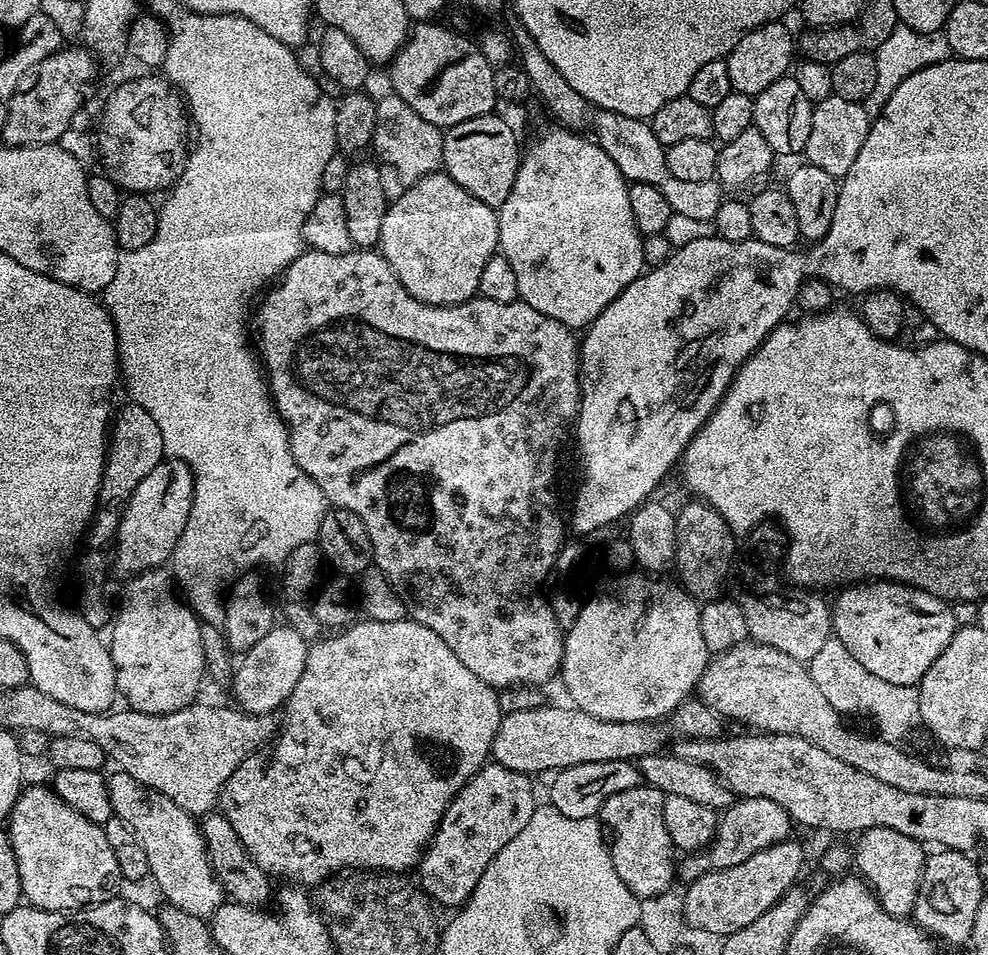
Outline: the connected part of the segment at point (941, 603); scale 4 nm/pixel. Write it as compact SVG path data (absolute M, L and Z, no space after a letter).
M872 578L867 582L856 582L839 589L836 601L831 601L832 630L835 639L850 650L854 662L862 662L870 674L878 674L885 682L894 682L898 686L919 685L920 679L934 666L938 654L950 646L957 630L952 604L937 593L926 588L913 586L908 582L897 582L891 578Z

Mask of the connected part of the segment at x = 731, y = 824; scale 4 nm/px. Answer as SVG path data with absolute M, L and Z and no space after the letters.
M746 796L723 809L716 826L716 835L711 844L707 845L709 869L729 868L746 862L758 850L766 850L778 842L789 839L793 835L794 821L787 810L778 806L770 798Z

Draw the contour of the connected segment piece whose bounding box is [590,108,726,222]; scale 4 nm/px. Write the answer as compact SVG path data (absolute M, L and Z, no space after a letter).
M596 108L590 116L590 132L600 148L610 154L610 162L618 166L625 180L634 184L646 182L658 186L665 195L666 202L670 202L673 212L687 214L689 218L715 221L720 201L726 196L720 181L713 178L702 182L686 182L682 178L674 178L674 174L670 174L670 166L666 166L665 145L660 144L658 138L654 138L654 130L648 120L630 118L630 114L618 114L614 110Z

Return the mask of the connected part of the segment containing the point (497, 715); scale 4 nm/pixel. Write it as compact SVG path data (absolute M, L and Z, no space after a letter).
M364 618L335 634L317 639L308 649L298 684L294 686L288 700L284 701L282 715L284 720L282 716L282 723L270 747L246 757L242 766L230 774L220 796L219 807L230 826L234 826L234 834L238 834L242 846L248 851L248 857L269 877L285 876L288 879L285 881L296 886L320 884L331 872L344 872L347 868L367 870L372 874L404 874L407 868L415 869L432 843L444 811L452 799L477 770L489 763L492 743L502 719L497 689L482 682L478 674L471 672L456 657L454 650L450 650L450 646L446 646L446 642L434 634L434 630L426 630L426 626L411 618L398 622L378 622Z

